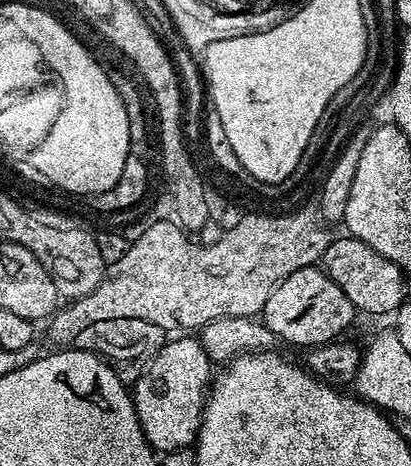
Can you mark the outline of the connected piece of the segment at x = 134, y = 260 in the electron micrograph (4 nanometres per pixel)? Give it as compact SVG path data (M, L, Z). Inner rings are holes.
M290 212L287 216L243 215L236 226L225 229L220 242L214 246L195 242L177 223L160 218L138 237L133 237L124 258L107 267L96 290L63 303L49 317L50 340L54 346L73 345L76 334L107 318L141 318L143 322L153 322L168 334L174 334L179 330L199 330L210 320L225 316L257 317L280 281L296 270L317 265L330 245L331 229L311 212Z

